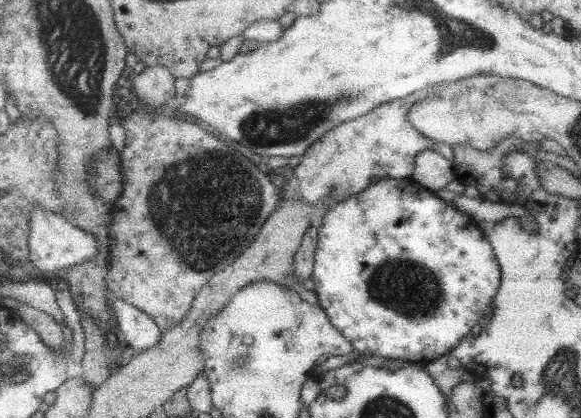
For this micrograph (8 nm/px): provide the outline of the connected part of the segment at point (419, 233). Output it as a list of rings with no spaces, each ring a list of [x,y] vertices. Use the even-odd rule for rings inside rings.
[[[412,176],[406,179],[380,179],[373,183],[366,191],[351,195],[348,199],[338,202],[325,213],[322,225],[319,228],[319,246],[315,258],[315,270],[312,280],[314,290],[318,294],[319,305],[329,315],[330,321],[346,336],[346,339],[353,343],[354,349],[358,353],[368,353],[378,357],[402,359],[407,362],[428,363],[432,360],[451,353],[451,351],[463,340],[466,339],[470,331],[482,321],[482,317],[488,313],[497,297],[498,290],[501,289],[502,273],[500,265],[496,261],[494,249],[490,241],[480,231],[478,221],[472,216],[460,212],[452,202],[432,194],[432,190],[418,183]]]

